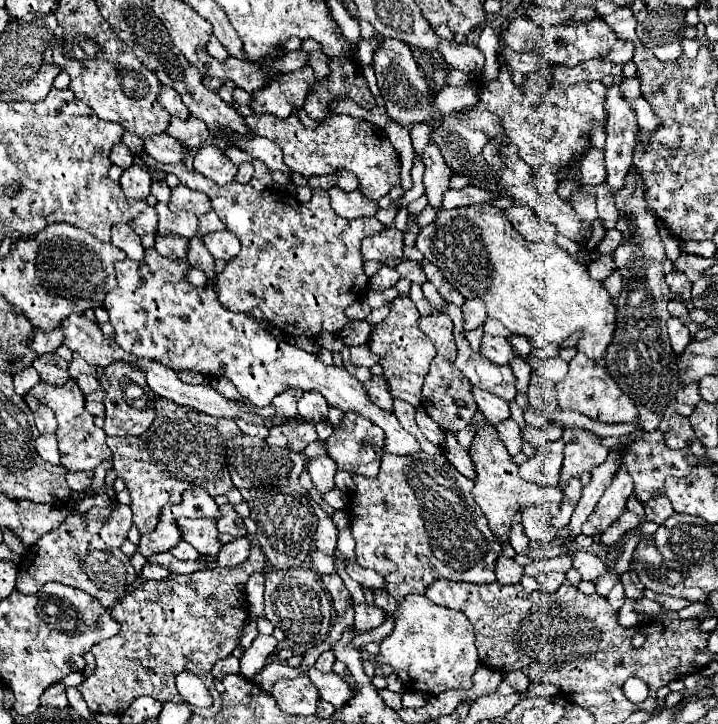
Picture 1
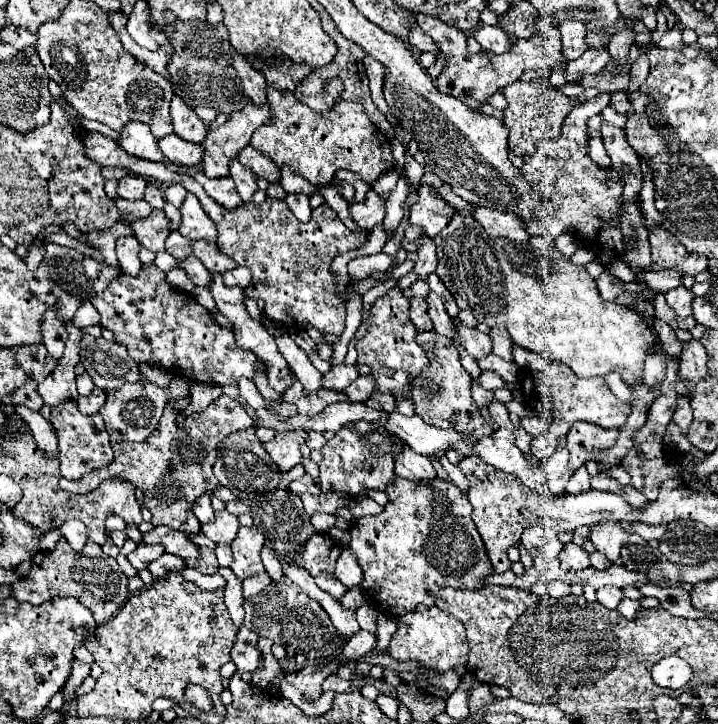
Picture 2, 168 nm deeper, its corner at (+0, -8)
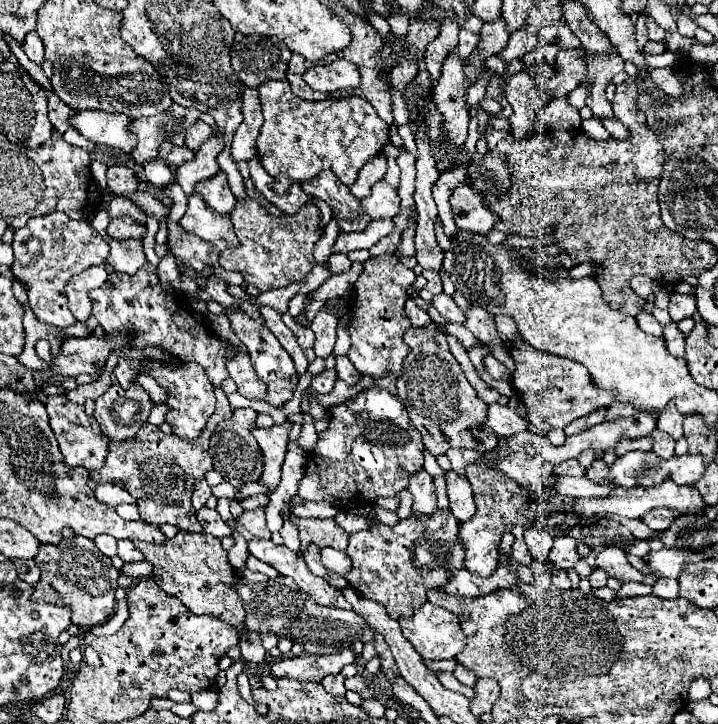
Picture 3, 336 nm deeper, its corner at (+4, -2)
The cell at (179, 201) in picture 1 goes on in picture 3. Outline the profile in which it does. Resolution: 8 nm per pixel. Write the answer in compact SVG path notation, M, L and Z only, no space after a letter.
M196 192L188 198L188 210L180 220L180 226L190 234L196 234L206 242L212 242L218 250L238 244L230 218L206 206L206 202Z

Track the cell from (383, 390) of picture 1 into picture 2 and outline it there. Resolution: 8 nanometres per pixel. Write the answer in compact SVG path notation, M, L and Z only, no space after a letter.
M358 376L348 388L346 394L352 402L364 402L374 390L374 378L372 376Z

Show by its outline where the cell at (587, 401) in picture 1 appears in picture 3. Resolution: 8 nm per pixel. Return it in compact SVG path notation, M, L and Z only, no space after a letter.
M518 340L514 348L510 348L510 352L516 362L512 386L528 410L526 420L530 424L530 430L536 430L536 434L540 436L544 436L552 428L566 428L576 418L588 416L598 408L608 408L616 400L616 390L598 388L590 380L588 370L574 360L544 354L542 350L528 346L528 342L524 340Z

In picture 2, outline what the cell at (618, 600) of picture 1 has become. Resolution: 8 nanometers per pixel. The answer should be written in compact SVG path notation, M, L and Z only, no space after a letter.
M604 586L604 588L596 590L596 594L598 594L598 602L610 610L616 610L616 606L622 600L622 590L614 588L614 586Z

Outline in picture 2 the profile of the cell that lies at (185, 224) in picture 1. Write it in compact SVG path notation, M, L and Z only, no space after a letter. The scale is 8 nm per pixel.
M152 210L146 218L138 220L138 222L132 222L130 228L134 230L134 236L138 238L138 242L152 250L152 252L162 252L164 250L164 242L168 238L168 228L170 228L170 222L166 220L164 212L162 210Z

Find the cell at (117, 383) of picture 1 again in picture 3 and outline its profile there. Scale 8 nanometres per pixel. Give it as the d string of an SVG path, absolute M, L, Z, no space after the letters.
M132 382L128 388L112 384L110 390L96 400L94 418L112 440L124 440L138 434L152 406L150 394L140 384Z

